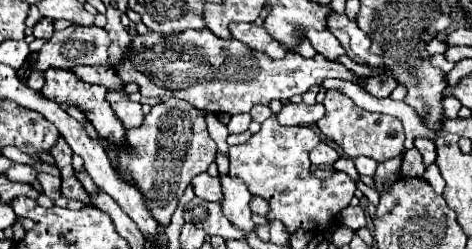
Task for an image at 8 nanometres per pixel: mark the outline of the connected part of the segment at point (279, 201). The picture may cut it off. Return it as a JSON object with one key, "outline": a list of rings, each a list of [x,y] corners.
{"outline":[[[268,117],[260,131],[248,143],[230,147],[230,177],[242,179],[252,195],[264,197],[272,213],[268,221],[280,219],[290,233],[306,229],[310,233],[326,233],[336,225],[338,213],[350,205],[356,183],[342,171],[328,179],[318,179],[310,169],[310,151],[320,143],[320,135],[306,125],[284,127],[276,117]]]}

